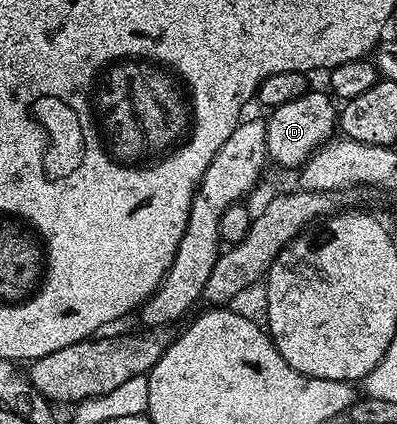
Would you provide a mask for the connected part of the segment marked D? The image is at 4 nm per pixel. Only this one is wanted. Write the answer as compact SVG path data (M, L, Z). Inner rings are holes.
M307 90L299 98L291 98L291 102L283 102L283 106L268 113L265 129L268 159L272 163L274 160L281 168L300 169L322 144L334 139L339 128L339 108L324 91L322 92Z

